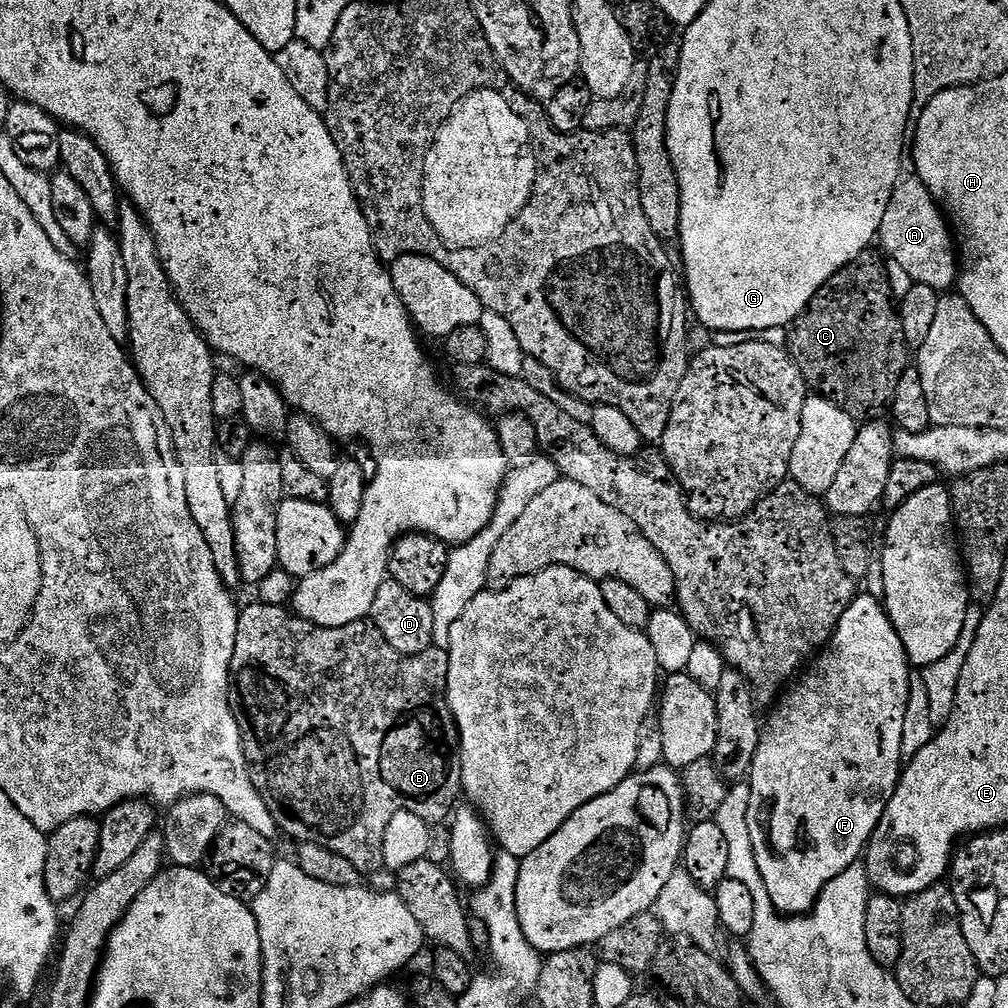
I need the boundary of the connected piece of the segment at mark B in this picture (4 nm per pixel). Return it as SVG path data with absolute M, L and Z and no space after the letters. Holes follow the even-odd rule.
M255 602L256 604L243 605L240 608L240 617L238 618L238 634L234 642L234 658L232 659L232 671L230 673L232 683L234 685L234 696L238 701L239 711L242 713L242 728L245 733L256 744L251 742L245 743L244 753L248 756L248 763L252 769L252 781L258 790L258 794L262 794L262 798L268 804L270 814L276 819L276 827L282 833L285 832L288 836L293 836L296 842L303 842L305 844L317 844L318 846L326 846L330 850L334 850L334 854L342 854L342 858L348 859L354 866L354 870L358 870L362 874L368 872L381 871L384 868L384 855L382 854L382 842L386 842L386 826L390 822L390 818L394 818L394 814L399 812L409 812L410 814L418 814L418 818L422 818L430 826L437 826L449 819L453 815L454 809L457 807L458 801L461 799L462 789L460 783L462 782L462 770L460 769L460 734L456 731L455 723L447 722L444 724L444 716L446 720L446 713L448 712L448 675L450 674L450 658L447 651L438 647L427 648L422 654L414 654L407 656L406 654L398 654L398 650L394 650L394 646L390 646L390 642L386 642L386 638L382 638L382 630L378 630L378 626L372 623L371 619L365 618L358 622L350 622L346 626L334 626L333 628L323 628L317 624L312 624L308 620L304 620L301 616L293 614L283 604L265 604L263 602ZM284 804L297 816L300 820L291 820L290 817L284 816Z

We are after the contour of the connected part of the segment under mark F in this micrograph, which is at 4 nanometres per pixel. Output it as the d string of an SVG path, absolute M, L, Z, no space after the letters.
M867 594L857 595L846 610L846 614L842 614L842 622L838 622L835 634L832 635L823 651L815 657L811 667L779 697L778 703L775 705L776 713L773 714L769 724L767 721L760 737L760 745L754 754L750 773L752 793L748 811L750 842L754 842L754 858L758 862L762 882L770 894L770 902L775 906L777 912L786 916L803 916L811 912L824 887L834 878L838 878L838 874L842 874L842 870L857 863L865 855L874 830L878 826L890 798L894 798L894 790L900 784L902 761L905 759L902 754L902 725L906 722L906 702L909 698L910 665L906 650L902 646L902 638L898 638L881 601Z

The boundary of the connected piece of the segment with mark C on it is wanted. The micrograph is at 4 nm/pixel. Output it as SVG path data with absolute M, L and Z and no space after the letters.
M865 254L833 274L816 291L803 312L792 321L786 347L813 393L834 402L838 410L846 410L846 414L857 422L881 419L892 403L894 390L898 390L898 378L902 378L910 366L910 349L902 330L897 301L887 280L885 261Z

